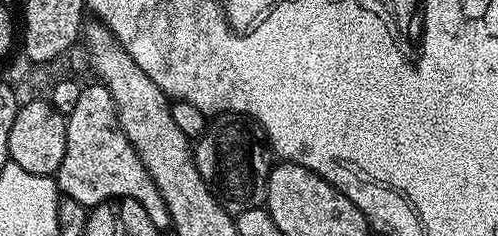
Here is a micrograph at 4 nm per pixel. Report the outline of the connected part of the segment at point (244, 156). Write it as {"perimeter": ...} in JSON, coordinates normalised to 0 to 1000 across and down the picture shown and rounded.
{"perimeter":[[[464,479],[432,492],[392,593],[390,653],[398,733],[406,733],[414,784],[450,864],[460,911],[472,919],[494,886],[532,873],[538,839],[542,640],[528,551],[514,534],[508,504]]]}

